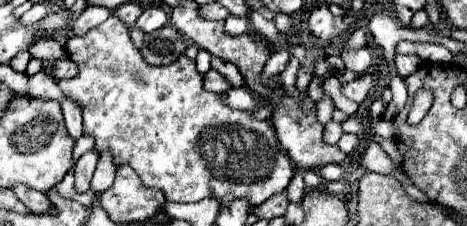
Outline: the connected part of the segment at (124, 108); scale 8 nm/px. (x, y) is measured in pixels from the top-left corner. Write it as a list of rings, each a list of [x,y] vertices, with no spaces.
[[[109,16],[103,24],[91,28],[87,34],[83,36],[71,36],[65,44],[65,50],[69,54],[69,58],[79,66],[79,74],[71,80],[59,80],[59,88],[63,90],[63,94],[67,98],[71,98],[73,102],[77,102],[83,110],[83,134],[85,136],[91,136],[95,140],[95,152],[101,154],[101,152],[111,152],[113,156],[113,164],[115,166],[123,166],[123,164],[129,164],[137,176],[143,180],[143,184],[151,190],[161,190],[165,194],[165,200],[167,202],[199,202],[199,200],[205,200],[205,198],[217,198],[221,206],[229,206],[231,202],[243,198],[247,200],[251,206],[259,206],[263,204],[267,198],[271,198],[273,194],[281,192],[287,188],[289,180],[293,178],[295,174],[295,166],[291,162],[291,158],[283,152],[277,136],[273,136],[273,124],[267,122],[267,120],[257,120],[251,112],[245,112],[245,110],[235,110],[235,108],[229,108],[227,104],[223,104],[223,100],[217,96],[217,94],[211,94],[207,90],[203,90],[203,84],[201,84],[201,74],[195,70],[195,62],[191,62],[187,56],[179,58],[177,62],[169,64],[169,66],[151,66],[143,60],[141,52],[133,46],[131,38],[129,38],[129,28],[127,24],[123,24],[123,20],[119,20],[117,16]]]

